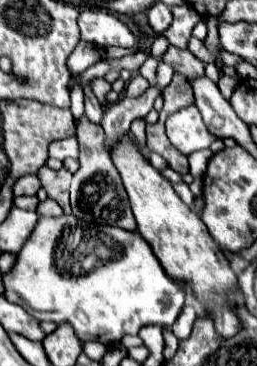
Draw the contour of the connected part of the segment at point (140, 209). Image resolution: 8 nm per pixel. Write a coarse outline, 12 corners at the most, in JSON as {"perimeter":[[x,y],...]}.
{"perimeter":[[112,145],[138,233],[222,337],[238,281],[198,215],[140,151]]}

